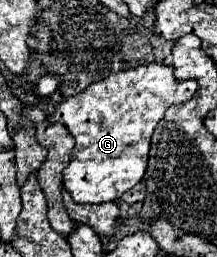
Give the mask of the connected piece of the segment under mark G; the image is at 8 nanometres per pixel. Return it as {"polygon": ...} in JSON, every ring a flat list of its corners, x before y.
{"polygon":[[145,64,111,74,83,92,65,98,53,112,51,122,61,122,75,138,74,159,63,170,63,186,71,198,89,204,111,202,141,182,155,126,169,106,189,100,195,90,197,82,179,82,171,66]]}

